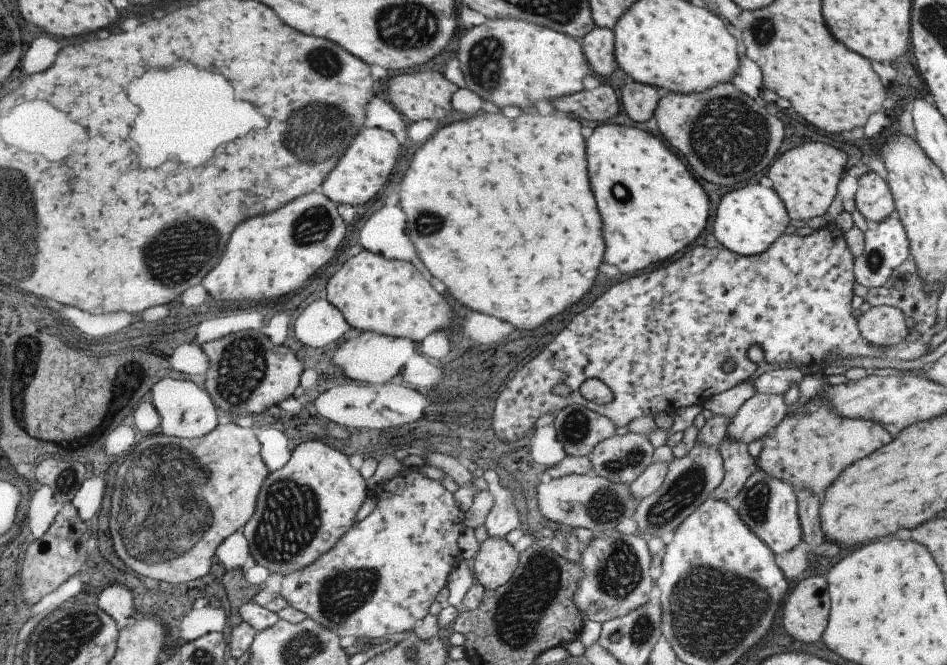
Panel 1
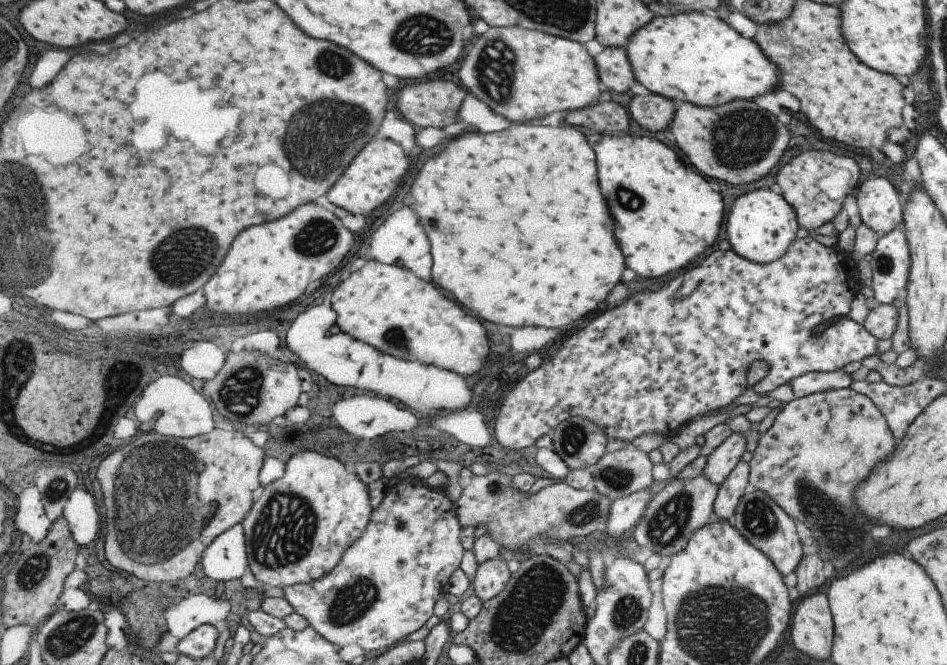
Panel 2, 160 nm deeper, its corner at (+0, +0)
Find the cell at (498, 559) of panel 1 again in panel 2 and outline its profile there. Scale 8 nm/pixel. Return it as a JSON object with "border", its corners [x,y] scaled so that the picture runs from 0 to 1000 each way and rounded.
{"border":[[[527,836],[504,851],[502,869],[498,875],[498,890],[510,905],[518,902],[525,892],[532,887],[532,881],[540,871],[533,845]]]}

